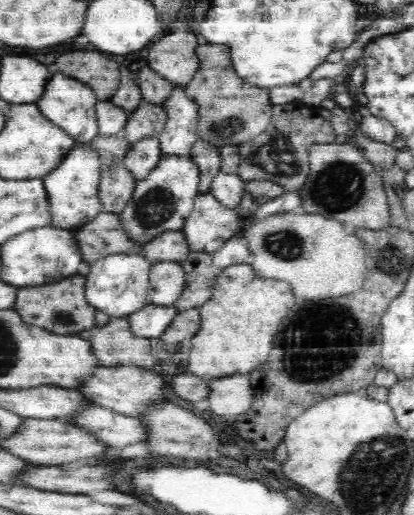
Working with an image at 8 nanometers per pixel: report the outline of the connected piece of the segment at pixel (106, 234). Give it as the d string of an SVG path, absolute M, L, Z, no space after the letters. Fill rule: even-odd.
M102 211L87 225L74 231L86 262L95 262L111 254L142 253L142 243L127 234L118 214Z

